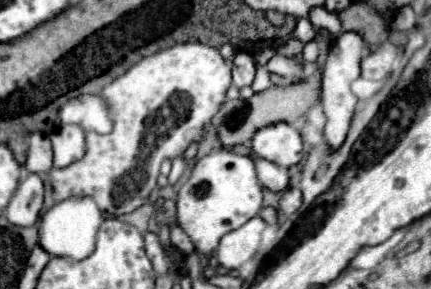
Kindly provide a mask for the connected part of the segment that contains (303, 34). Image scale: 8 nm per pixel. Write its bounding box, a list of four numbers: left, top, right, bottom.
[292,18,318,42]

